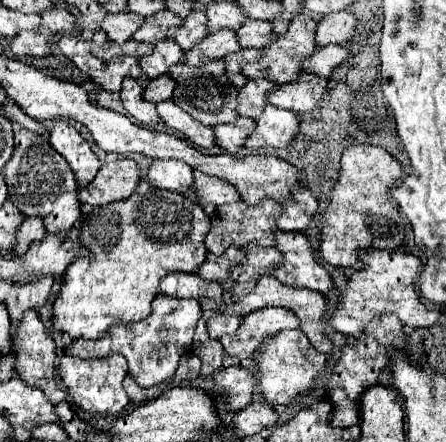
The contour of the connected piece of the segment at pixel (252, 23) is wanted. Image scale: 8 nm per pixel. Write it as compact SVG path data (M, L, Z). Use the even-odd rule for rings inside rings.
M249 18L245 20L245 26L241 26L241 30L237 30L235 34L243 48L265 48L273 36L273 30L271 22Z

